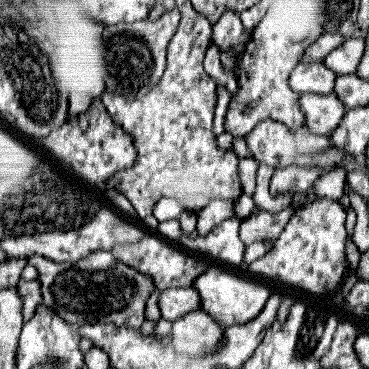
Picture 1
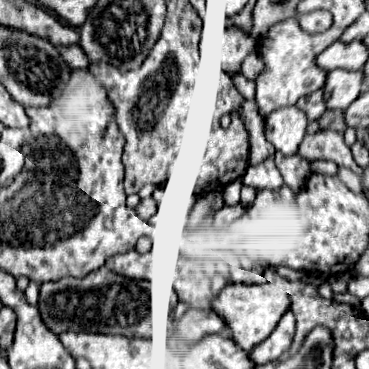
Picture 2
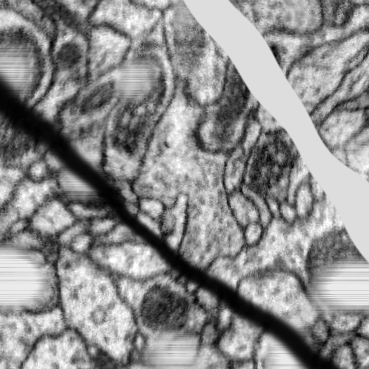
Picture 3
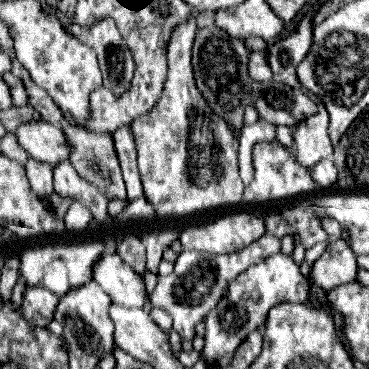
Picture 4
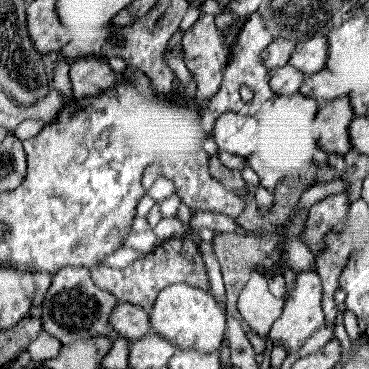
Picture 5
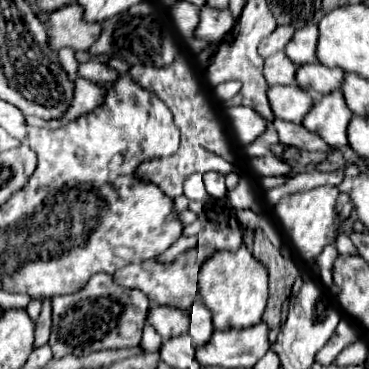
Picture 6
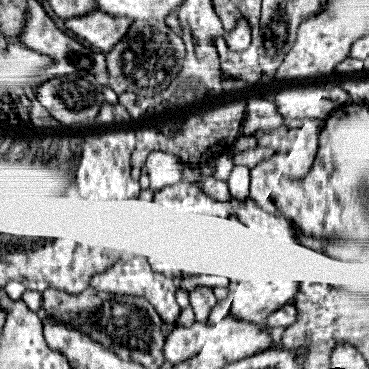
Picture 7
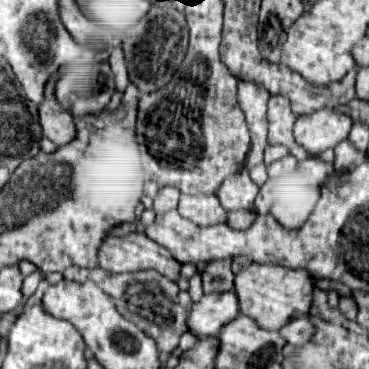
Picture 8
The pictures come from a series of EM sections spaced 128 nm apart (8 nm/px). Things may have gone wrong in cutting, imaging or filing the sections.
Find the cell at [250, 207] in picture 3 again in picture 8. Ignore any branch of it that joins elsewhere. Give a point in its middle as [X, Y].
[239, 192]

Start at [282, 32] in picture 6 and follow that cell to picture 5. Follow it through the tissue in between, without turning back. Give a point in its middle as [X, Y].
[278, 54]

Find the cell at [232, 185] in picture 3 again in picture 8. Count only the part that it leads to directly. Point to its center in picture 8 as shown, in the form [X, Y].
[253, 97]

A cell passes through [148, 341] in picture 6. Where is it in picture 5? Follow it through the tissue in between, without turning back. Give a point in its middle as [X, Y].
[118, 360]

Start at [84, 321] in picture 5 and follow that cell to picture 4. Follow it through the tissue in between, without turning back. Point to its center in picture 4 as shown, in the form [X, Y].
[198, 281]

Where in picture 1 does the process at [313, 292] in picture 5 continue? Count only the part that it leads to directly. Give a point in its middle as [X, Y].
[290, 360]

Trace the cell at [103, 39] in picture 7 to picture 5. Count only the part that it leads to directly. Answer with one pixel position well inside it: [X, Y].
[45, 28]

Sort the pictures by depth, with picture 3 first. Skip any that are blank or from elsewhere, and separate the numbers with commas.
3, 4, 8, 7, 2, 1, 6, 5

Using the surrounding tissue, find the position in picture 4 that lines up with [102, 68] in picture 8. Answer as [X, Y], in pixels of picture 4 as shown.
[281, 87]

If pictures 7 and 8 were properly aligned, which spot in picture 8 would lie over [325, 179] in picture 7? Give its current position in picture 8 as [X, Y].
[318, 240]

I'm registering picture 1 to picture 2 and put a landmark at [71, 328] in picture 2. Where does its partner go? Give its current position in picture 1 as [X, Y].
[81, 307]

